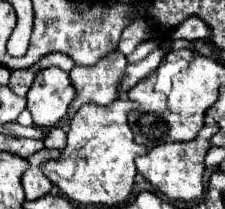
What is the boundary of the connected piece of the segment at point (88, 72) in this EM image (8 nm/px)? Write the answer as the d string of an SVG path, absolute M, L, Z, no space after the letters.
M113 50L109 58L101 58L97 66L75 66L69 72L69 76L71 76L73 86L77 88L77 98L66 114L68 121L85 102L109 104L111 100L115 100L117 84L123 76L125 66L127 66L127 60L119 50Z

